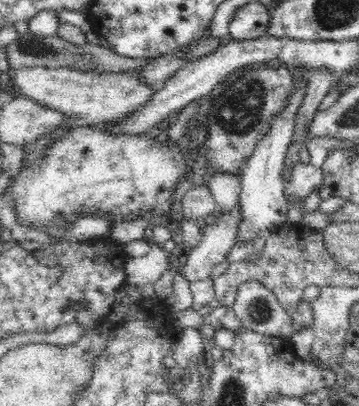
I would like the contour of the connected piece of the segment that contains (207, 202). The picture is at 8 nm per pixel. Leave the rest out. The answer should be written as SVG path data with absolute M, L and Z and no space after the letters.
M206 184L193 186L184 195L181 201L184 220L198 221L200 223L211 218L217 209L216 199Z

